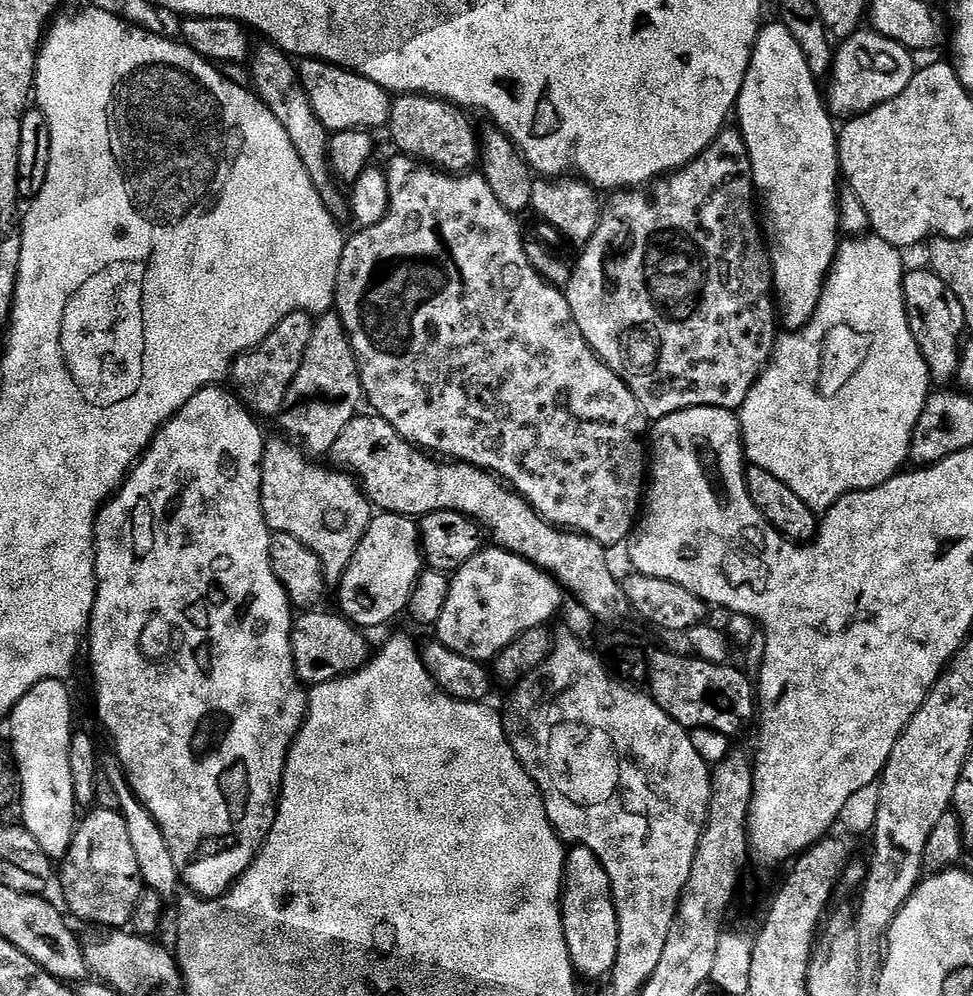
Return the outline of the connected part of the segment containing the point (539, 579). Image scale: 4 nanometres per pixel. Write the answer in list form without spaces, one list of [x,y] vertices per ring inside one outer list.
[[[485,547],[470,562],[466,562],[451,577],[450,598],[446,598],[446,607],[442,610],[442,618],[438,618],[434,629],[435,639],[445,644],[454,654],[462,654],[471,660],[491,662],[496,655],[514,638],[526,634],[526,630],[543,628],[556,616],[556,611],[564,604],[565,589],[555,576],[544,572],[528,560],[507,552],[505,548]]]

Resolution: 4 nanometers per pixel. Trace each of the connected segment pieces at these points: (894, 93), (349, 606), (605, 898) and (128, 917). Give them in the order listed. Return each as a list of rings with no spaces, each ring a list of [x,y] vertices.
[[[861,30],[849,36],[835,49],[832,74],[827,81],[826,103],[833,117],[861,116],[886,102],[898,98],[918,70],[913,53],[898,42],[871,30]]]
[[[380,512],[373,515],[370,526],[358,542],[358,550],[354,550],[354,558],[350,558],[350,566],[346,566],[346,574],[342,574],[338,585],[340,591],[340,608],[344,619],[361,630],[380,628],[388,624],[399,612],[403,613],[410,602],[410,594],[414,590],[414,582],[422,571],[422,553],[420,551],[420,529],[417,521],[410,516],[399,516],[393,512]]]
[[[579,846],[567,849],[564,858],[564,890],[562,893],[564,933],[570,950],[572,967],[577,977],[600,980],[611,973],[618,954],[618,918],[612,901],[610,878],[598,862],[594,850]]]
[[[96,806],[79,821],[76,833],[70,842],[70,850],[65,854],[58,868],[58,884],[64,891],[64,900],[68,903],[67,911],[85,920],[88,924],[101,924],[104,930],[124,930],[131,925],[134,906],[144,893],[144,879],[138,870],[138,862],[130,842],[130,833],[126,831],[126,822],[115,807]]]

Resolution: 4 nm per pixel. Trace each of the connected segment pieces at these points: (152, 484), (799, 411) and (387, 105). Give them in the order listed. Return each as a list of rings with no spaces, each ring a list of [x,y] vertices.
[[[213,386],[202,389],[198,394],[194,394],[194,398],[190,398],[190,402],[186,402],[186,406],[182,406],[182,410],[178,410],[176,416],[173,416],[172,419],[161,426],[160,432],[153,438],[147,452],[140,457],[137,464],[128,473],[128,477],[124,479],[124,483],[120,485],[119,492],[96,515],[96,597],[94,598],[92,622],[86,633],[86,652],[92,655],[92,680],[96,683],[96,712],[100,715],[100,720],[104,723],[104,728],[108,731],[113,746],[116,747],[114,755],[119,760],[120,765],[124,767],[124,773],[128,775],[128,784],[134,790],[137,798],[146,806],[146,810],[150,810],[150,814],[154,814],[154,822],[158,822],[163,836],[166,837],[166,846],[170,846],[170,854],[174,854],[174,866],[178,866],[181,885],[187,891],[195,892],[201,898],[224,895],[252,864],[252,859],[260,853],[260,847],[264,844],[264,840],[274,826],[276,805],[280,798],[280,787],[284,781],[284,767],[286,766],[288,751],[292,748],[292,744],[300,733],[300,728],[308,714],[308,692],[298,678],[294,666],[294,654],[292,653],[294,609],[288,600],[282,582],[278,582],[270,562],[270,542],[272,541],[273,531],[264,520],[264,511],[260,501],[260,487],[262,486],[262,470],[260,467],[264,457],[266,435],[264,436],[259,423],[261,424],[261,421],[249,412],[227,387]]]
[[[875,234],[845,239],[836,249],[836,260],[824,282],[814,318],[810,318],[810,322],[804,328],[785,331],[777,339],[772,359],[768,361],[764,373],[754,382],[750,394],[746,394],[746,402],[738,409],[740,439],[744,442],[747,463],[753,468],[770,470],[770,474],[774,474],[778,482],[786,482],[786,486],[790,486],[790,490],[794,490],[794,494],[798,494],[798,498],[802,498],[802,502],[806,502],[806,506],[810,506],[818,514],[827,512],[846,494],[882,486],[892,476],[897,475],[910,460],[912,435],[924,409],[924,403],[930,395],[930,377],[926,362],[918,350],[918,342],[914,342],[914,334],[910,334],[910,322],[906,318],[904,301],[906,265],[900,256],[903,256],[901,249]]]
[[[311,58],[301,59],[298,71],[300,85],[306,90],[306,98],[310,100],[318,122],[322,122],[329,133],[359,128],[377,130],[387,125],[393,97],[382,86],[370,82],[370,78],[351,72],[348,68],[339,68],[336,64]]]

